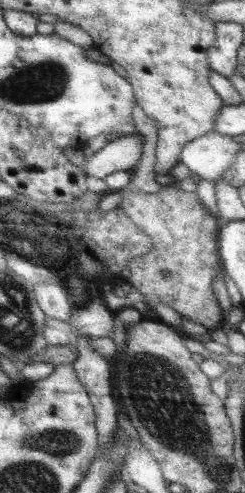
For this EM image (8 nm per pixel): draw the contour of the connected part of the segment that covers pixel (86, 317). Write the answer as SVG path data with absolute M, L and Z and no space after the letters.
M91 298L86 307L74 309L70 322L74 325L76 335L90 337L111 337L114 331L113 318L116 313L110 310L104 299Z

